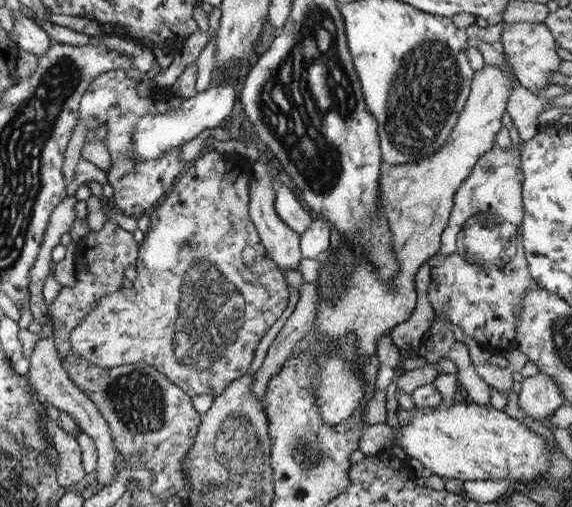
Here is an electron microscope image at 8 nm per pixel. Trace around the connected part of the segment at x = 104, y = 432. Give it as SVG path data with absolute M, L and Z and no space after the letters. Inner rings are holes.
M52 336L38 340L32 349L28 371L25 374L28 382L35 389L35 396L41 402L48 402L49 406L54 406L57 410L66 412L80 430L93 439L96 448L95 472L99 487L111 483L112 478L116 477L119 465L114 466L116 452L113 448L112 438L108 424L97 410L97 407L86 398L85 393L68 377L65 369L60 364L60 358L56 353L56 348Z

